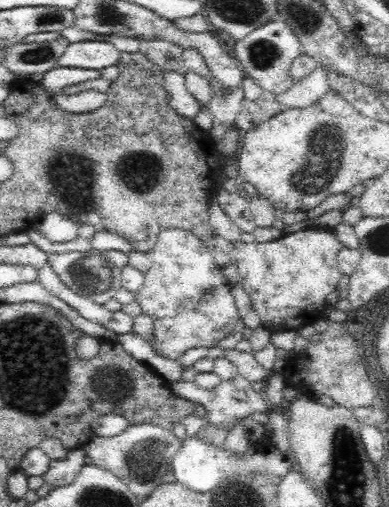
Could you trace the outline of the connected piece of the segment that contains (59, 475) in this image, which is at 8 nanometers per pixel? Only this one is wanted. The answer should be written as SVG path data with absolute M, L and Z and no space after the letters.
M77 448L69 450L65 459L50 461L49 469L44 473L44 483L52 488L71 485L79 470L86 464L83 462L85 457L86 451Z

